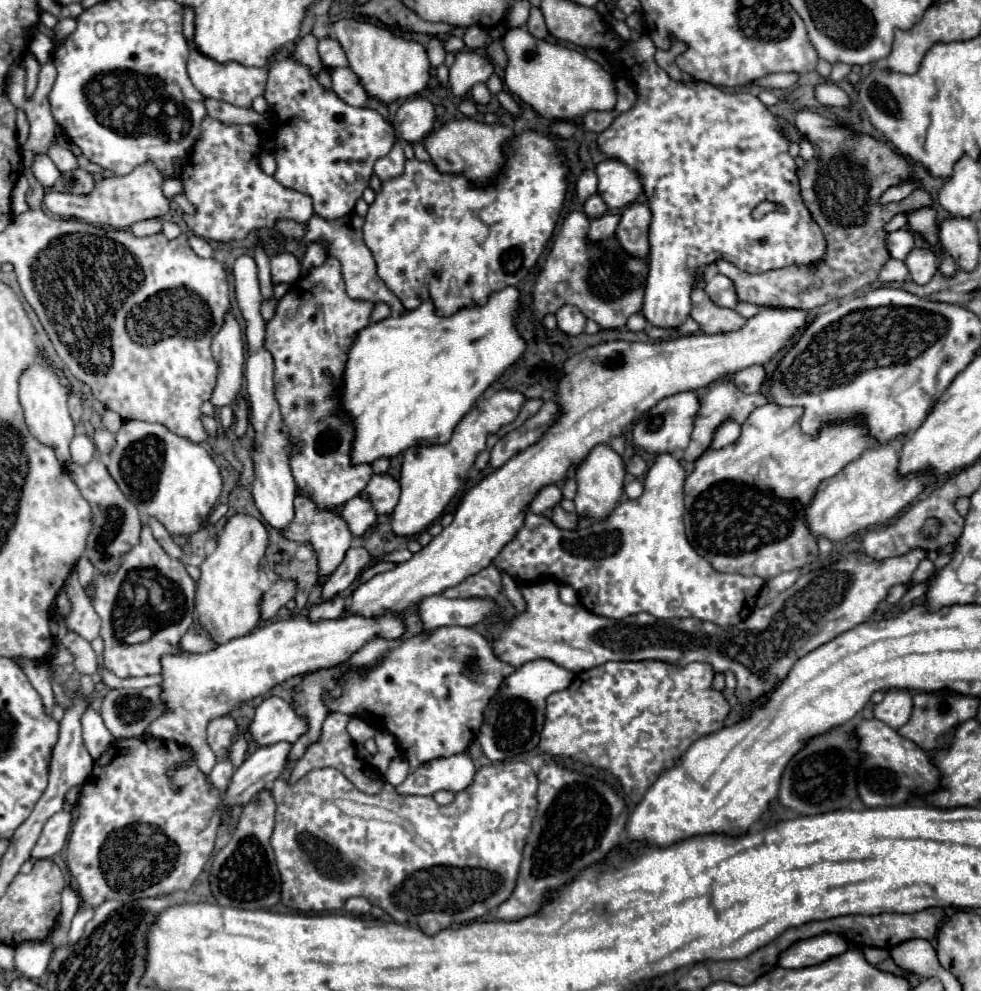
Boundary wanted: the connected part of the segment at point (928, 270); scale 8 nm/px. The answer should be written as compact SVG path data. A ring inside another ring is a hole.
M914 248L908 258L906 258L906 266L910 272L910 278L916 284L928 284L930 278L936 274L936 254L930 248Z

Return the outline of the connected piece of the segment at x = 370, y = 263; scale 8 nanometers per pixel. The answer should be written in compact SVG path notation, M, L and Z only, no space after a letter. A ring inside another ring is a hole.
M354 212L352 214L346 214L342 218L336 218L336 220L326 220L326 218L314 214L310 218L310 222L306 224L306 234L304 234L302 240L320 240L320 242L326 242L328 256L334 256L334 258L340 260L342 278L344 278L346 292L348 292L350 298L372 302L372 304L384 302L384 304L390 306L392 314L402 316L406 312L404 306L400 304L400 300L396 300L396 296L392 296L392 292L388 292L386 284L376 276L376 264L374 264L372 252L364 244L362 226L364 226L364 218L358 216L358 214L354 214Z

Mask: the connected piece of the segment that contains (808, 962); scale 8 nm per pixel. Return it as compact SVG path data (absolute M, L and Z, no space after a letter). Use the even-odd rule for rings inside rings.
M820 934L812 940L800 940L786 950L786 968L804 968L820 964L848 948L846 940L838 934Z

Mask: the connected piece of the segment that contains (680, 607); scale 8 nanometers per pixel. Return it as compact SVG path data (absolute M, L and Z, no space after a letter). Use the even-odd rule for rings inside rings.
M660 454L644 480L644 494L636 500L620 502L610 516L600 522L594 522L588 528L562 530L552 524L550 518L528 512L524 518L524 526L516 532L516 536L502 548L502 552L494 558L488 568L470 576L462 584L448 588L444 592L446 598L486 598L496 596L502 590L500 570L506 570L516 582L536 582L538 578L552 578L560 584L570 584L580 598L580 604L602 616L622 620L632 614L648 612L656 618L696 618L718 624L720 628L728 628L746 620L758 600L760 590L766 580L760 576L742 576L742 574L724 574L716 572L712 564L708 564L698 552L688 544L684 534L684 468L680 466L674 454Z

